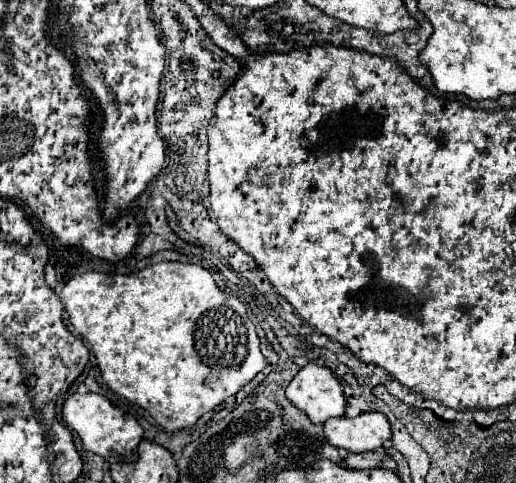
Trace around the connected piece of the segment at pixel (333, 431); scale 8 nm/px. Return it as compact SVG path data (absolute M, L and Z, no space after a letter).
M364 412L356 418L330 418L324 422L326 440L348 452L368 452L380 448L390 436L390 424L382 412Z

